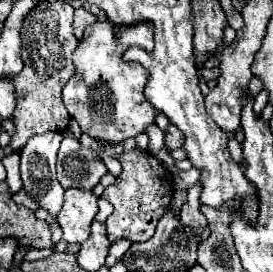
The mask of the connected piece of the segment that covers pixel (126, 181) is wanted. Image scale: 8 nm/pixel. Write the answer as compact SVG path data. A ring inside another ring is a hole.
M142 148L126 150L120 154L118 160L122 164L122 174L102 194L102 198L114 206L114 212L106 220L108 238L110 242L116 242L118 238L144 242L152 238L156 230L156 222L162 214L162 208L166 210L172 202L172 186L168 182L168 172L148 150L142 150Z

